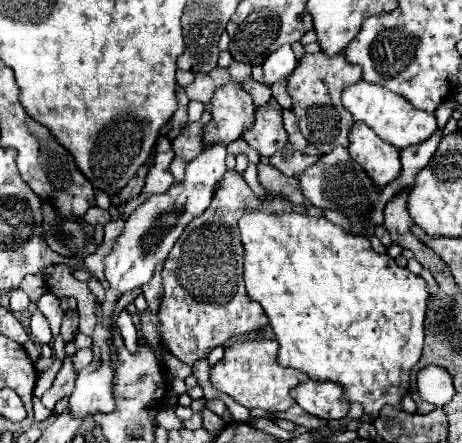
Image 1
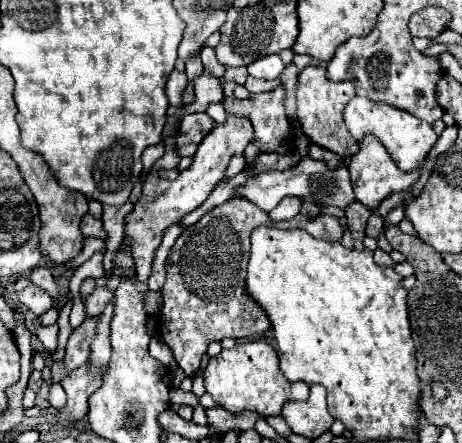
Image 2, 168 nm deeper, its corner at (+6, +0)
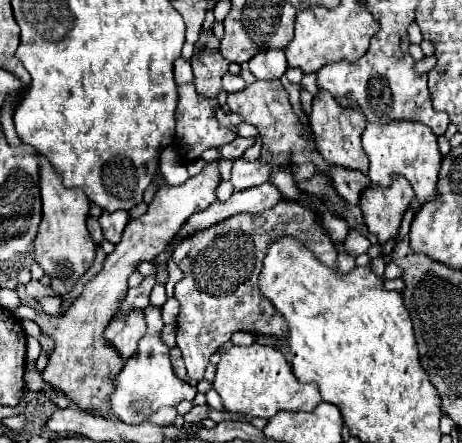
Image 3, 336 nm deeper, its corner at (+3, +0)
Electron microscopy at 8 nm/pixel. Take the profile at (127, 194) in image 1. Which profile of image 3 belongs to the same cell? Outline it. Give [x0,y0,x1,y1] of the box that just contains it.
[99,212,129,244]

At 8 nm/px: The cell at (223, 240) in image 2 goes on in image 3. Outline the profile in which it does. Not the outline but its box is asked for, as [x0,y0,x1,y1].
[173,200,337,380]

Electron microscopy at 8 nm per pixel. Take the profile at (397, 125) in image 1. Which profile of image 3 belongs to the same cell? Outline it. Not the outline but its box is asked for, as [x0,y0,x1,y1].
[363,120,441,202]

